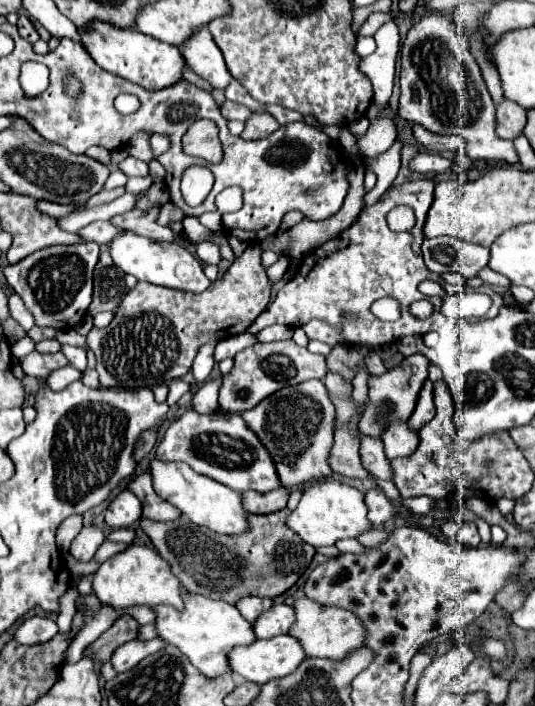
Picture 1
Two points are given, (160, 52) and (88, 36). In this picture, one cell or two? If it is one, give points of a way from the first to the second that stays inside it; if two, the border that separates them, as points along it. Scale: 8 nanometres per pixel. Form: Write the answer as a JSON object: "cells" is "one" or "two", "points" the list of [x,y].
{"cells":"one","points":[[116,50]]}

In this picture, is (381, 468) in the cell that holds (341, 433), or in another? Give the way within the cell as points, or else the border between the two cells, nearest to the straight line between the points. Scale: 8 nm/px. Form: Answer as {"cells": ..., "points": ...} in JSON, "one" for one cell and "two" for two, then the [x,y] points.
{"cells":"two","points":[[360,442],[359,453],[361,463],[363,464],[364,470],[367,470],[367,473],[371,475],[373,479]]}

